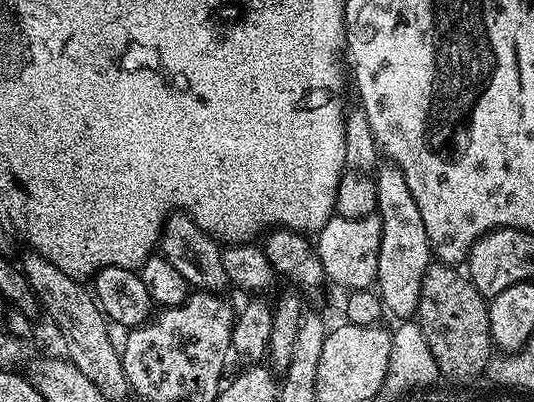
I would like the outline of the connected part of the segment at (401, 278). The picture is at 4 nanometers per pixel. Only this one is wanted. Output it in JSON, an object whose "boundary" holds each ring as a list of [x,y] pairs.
{"boundary":[[[382,164],[376,170],[375,180],[377,183],[375,215],[381,220],[375,292],[388,312],[390,309],[397,319],[409,319],[416,314],[419,307],[423,275],[431,264],[427,227],[423,227],[423,215],[419,215],[419,203],[415,203],[415,195],[411,195],[411,187],[407,187],[407,179],[403,179],[403,171],[398,165]]]}

